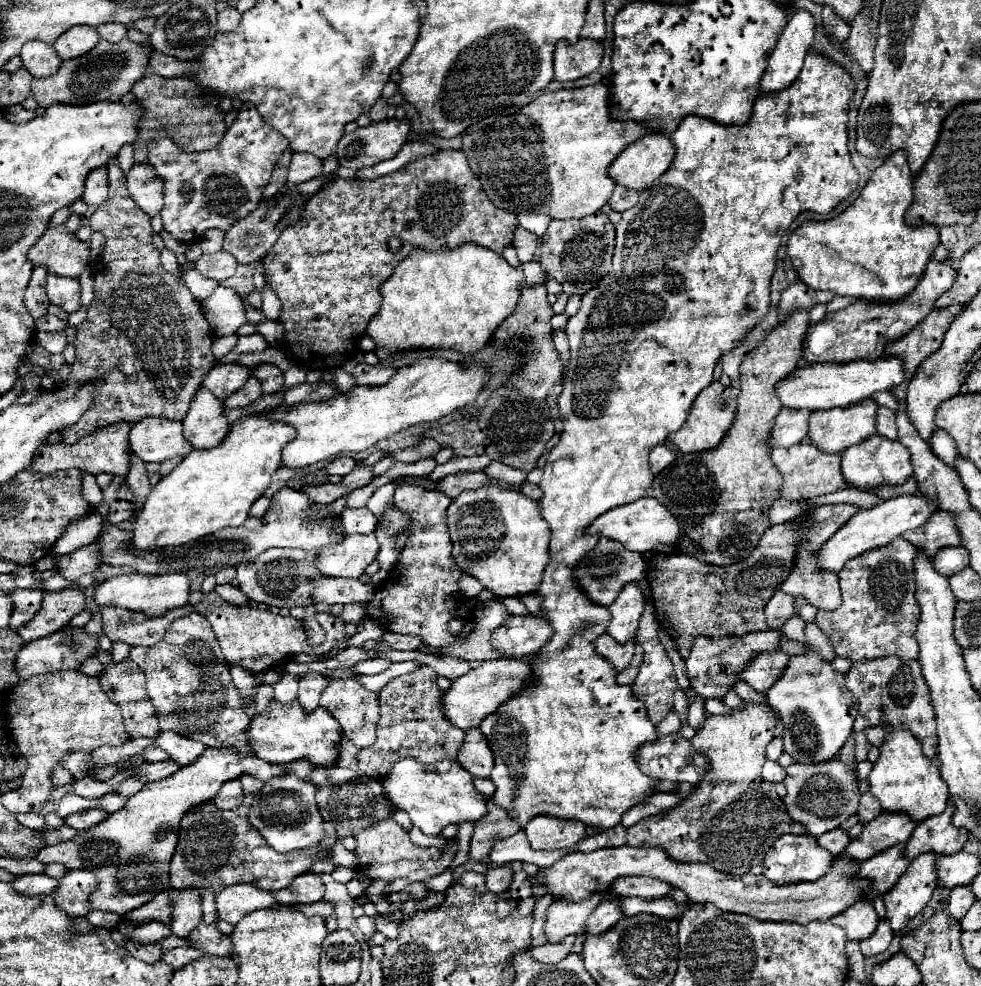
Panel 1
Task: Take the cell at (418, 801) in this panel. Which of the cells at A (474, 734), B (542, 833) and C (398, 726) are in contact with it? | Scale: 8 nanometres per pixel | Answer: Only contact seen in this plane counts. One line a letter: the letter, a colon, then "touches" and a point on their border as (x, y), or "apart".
A: touches (464, 768)
B: apart
C: touches (416, 759)

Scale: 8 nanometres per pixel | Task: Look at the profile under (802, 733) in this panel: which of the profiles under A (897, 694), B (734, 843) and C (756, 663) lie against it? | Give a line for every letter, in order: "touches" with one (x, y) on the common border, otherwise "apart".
A: touches (856, 700)
B: touches (774, 710)
C: touches (778, 676)

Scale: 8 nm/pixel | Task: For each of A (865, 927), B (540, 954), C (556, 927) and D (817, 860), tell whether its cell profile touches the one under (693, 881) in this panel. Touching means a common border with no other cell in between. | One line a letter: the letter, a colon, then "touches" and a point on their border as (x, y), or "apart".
A: touches (848, 907)
B: apart
C: touches (578, 901)
D: touches (799, 882)

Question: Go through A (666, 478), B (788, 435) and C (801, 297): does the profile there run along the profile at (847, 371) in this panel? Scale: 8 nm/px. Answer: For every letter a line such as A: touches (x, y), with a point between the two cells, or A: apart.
A: touches (776, 383)
B: touches (795, 410)
C: apart

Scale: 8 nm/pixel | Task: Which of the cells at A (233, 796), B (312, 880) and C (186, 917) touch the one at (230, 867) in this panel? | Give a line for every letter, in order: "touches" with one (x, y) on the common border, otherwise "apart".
A: touches (215, 805)
B: touches (291, 881)
C: touches (185, 887)

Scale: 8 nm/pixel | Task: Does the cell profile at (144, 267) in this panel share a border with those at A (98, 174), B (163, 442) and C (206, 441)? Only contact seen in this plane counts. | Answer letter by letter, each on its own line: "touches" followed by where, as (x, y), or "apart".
A: touches (107, 186)
B: touches (160, 417)
C: touches (190, 403)

